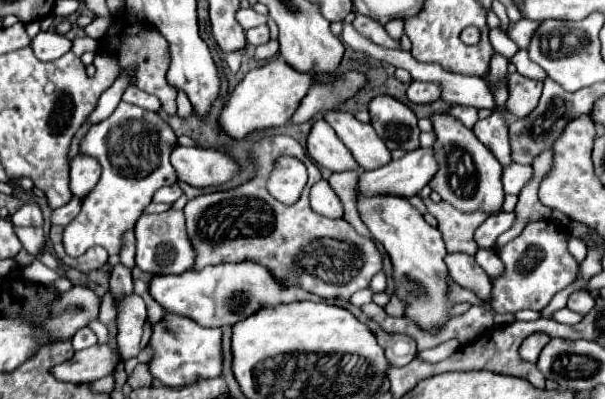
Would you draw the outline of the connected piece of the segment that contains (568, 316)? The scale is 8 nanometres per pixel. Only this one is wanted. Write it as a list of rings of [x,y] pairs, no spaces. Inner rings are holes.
[[[565,307],[563,309],[556,311],[553,314],[552,318],[562,324],[575,325],[583,319],[583,316]]]

